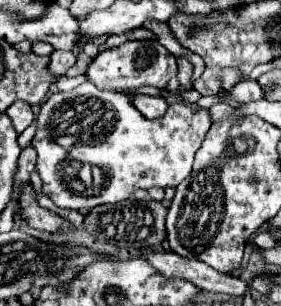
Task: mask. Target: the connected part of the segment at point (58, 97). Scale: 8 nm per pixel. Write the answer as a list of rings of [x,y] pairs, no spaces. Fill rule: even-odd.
[[[84,82],[70,92],[56,92],[42,104],[36,134],[32,138],[32,148],[38,154],[36,170],[42,178],[42,194],[48,196],[58,208],[92,210],[100,204],[116,204],[126,200],[138,188],[150,190],[154,186],[176,186],[190,174],[194,152],[202,146],[210,124],[206,108],[196,112],[186,104],[172,104],[162,118],[148,120],[134,108],[134,104],[130,104],[128,96],[100,90],[92,82]],[[86,166],[90,168],[90,174],[84,174]]]

